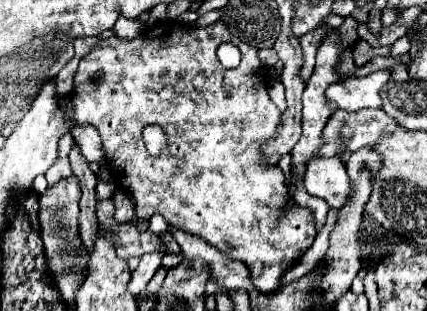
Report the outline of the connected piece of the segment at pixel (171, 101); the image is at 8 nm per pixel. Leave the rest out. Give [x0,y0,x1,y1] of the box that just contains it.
[69,20,317,293]

